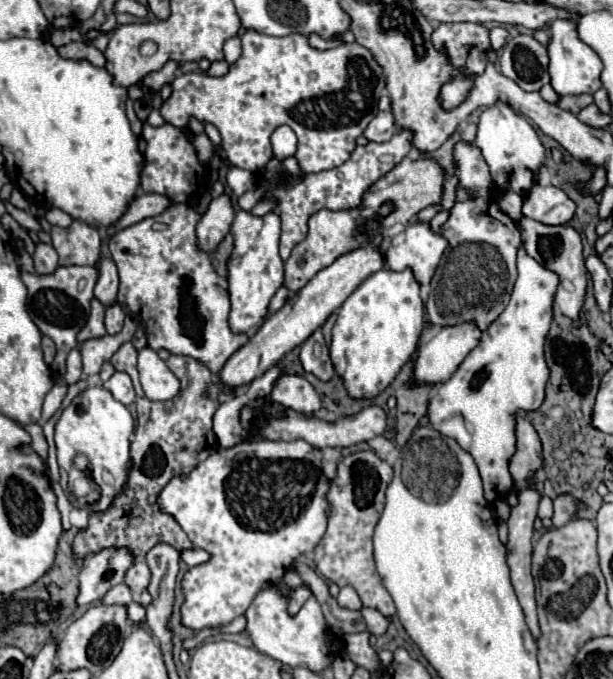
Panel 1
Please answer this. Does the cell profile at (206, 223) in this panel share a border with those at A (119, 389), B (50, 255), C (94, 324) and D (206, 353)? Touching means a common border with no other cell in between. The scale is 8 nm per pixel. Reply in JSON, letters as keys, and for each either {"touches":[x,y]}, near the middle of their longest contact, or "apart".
{"A":"apart","B":"apart","C":"apart","D":{"touches":[197,237]}}

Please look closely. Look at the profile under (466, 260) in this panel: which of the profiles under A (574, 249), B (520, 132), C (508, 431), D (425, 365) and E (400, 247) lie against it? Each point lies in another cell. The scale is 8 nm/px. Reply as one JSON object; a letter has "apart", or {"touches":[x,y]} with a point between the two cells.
{"A":{"touches":[520,233]},"B":{"touches":[487,166]},"C":{"touches":[511,291]},"D":{"touches":[454,325]},"E":{"touches":[441,255]}}

